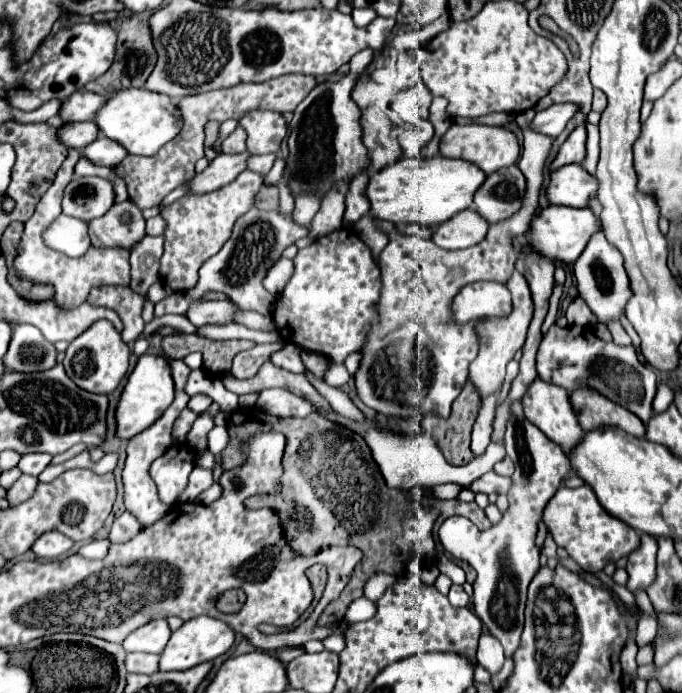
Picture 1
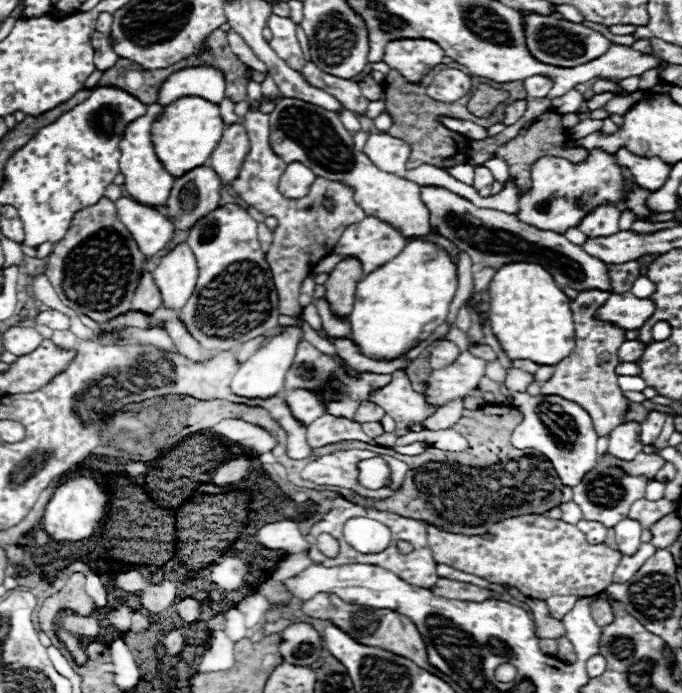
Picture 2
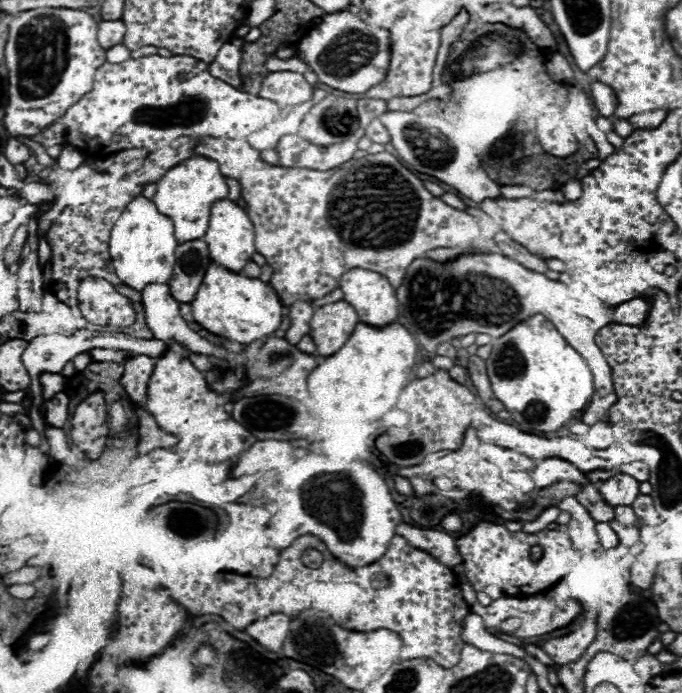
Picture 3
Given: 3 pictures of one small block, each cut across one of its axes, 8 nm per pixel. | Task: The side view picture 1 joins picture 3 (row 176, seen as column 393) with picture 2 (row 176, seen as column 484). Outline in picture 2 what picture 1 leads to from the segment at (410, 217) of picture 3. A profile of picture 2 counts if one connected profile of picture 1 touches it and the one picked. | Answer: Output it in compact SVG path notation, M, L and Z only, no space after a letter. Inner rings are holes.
M248 112L244 116L244 128L250 138L250 152L242 164L242 170L236 180L232 180L232 188L238 192L238 196L248 204L260 210L264 216L274 216L278 220L278 228L274 232L274 242L270 250L266 252L266 260L276 284L278 300L280 300L280 312L286 316L294 316L300 312L298 296L300 296L300 284L310 274L310 270L328 254L334 252L336 240L348 228L348 224L356 224L366 218L364 210L358 208L358 204L352 198L352 190L346 188L340 182L332 182L326 178L316 178L314 186L310 188L310 194L302 200L290 200L284 198L278 192L278 180L286 170L286 164L272 152L270 148L270 114L262 112ZM330 196L336 204L334 212L328 212L322 206L322 198Z

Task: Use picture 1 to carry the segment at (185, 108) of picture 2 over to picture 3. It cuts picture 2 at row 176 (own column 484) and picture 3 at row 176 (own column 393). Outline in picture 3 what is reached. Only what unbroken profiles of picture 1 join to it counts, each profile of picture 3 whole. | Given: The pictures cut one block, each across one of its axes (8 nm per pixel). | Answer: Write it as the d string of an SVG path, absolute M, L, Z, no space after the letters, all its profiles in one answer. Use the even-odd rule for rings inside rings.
M200 156L184 160L184 164L178 164L176 168L172 168L168 174L164 174L164 178L156 186L158 190L152 202L156 204L160 214L168 216L174 222L178 242L202 240L208 230L212 204L228 198L226 178L220 174L218 164L210 158L200 158Z

